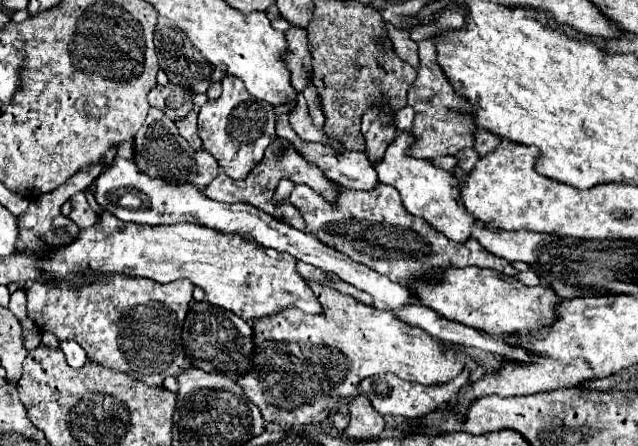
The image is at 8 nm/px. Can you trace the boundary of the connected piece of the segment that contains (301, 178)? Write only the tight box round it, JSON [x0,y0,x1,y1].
[203,139,339,233]

